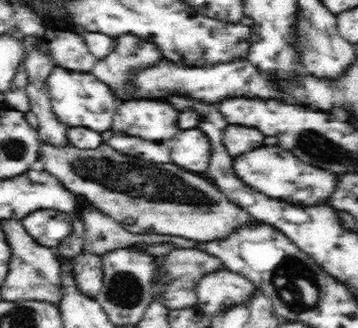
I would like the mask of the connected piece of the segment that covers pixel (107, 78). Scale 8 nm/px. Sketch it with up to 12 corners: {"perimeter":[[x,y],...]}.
{"perimeter":[[116,36],[111,54],[93,74],[119,98],[131,100],[129,72],[153,68],[162,58],[155,43]]}

